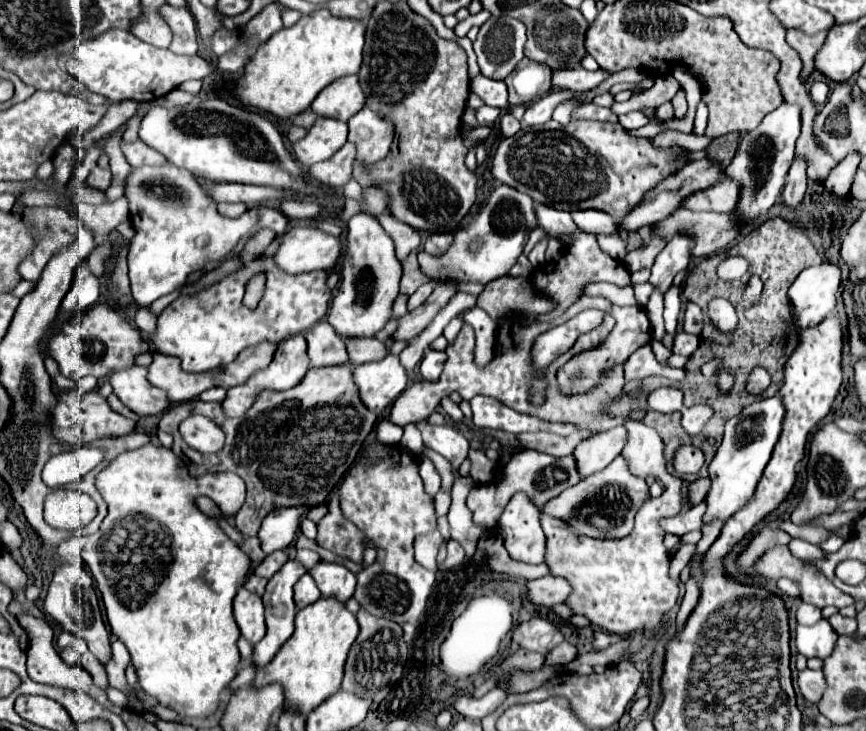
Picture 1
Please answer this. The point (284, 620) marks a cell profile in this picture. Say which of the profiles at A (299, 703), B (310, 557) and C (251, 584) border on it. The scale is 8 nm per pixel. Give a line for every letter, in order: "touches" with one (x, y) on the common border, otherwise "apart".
A: touches (282, 643)
B: touches (301, 563)
C: touches (264, 588)

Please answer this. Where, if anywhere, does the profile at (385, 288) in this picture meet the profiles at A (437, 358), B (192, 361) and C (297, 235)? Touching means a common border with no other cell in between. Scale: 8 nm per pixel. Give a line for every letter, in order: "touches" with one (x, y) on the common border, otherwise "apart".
A: apart
B: touches (329, 302)
C: touches (340, 257)

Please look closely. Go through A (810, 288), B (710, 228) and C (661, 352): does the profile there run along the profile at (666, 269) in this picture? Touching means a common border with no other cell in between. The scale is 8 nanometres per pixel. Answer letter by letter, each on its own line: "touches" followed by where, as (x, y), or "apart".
A: apart
B: touches (687, 237)
C: apart

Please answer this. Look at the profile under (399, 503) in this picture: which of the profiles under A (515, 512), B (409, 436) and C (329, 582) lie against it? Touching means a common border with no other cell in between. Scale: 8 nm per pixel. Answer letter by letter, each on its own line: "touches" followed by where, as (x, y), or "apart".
A: apart
B: touches (408, 451)
C: touches (356, 585)

